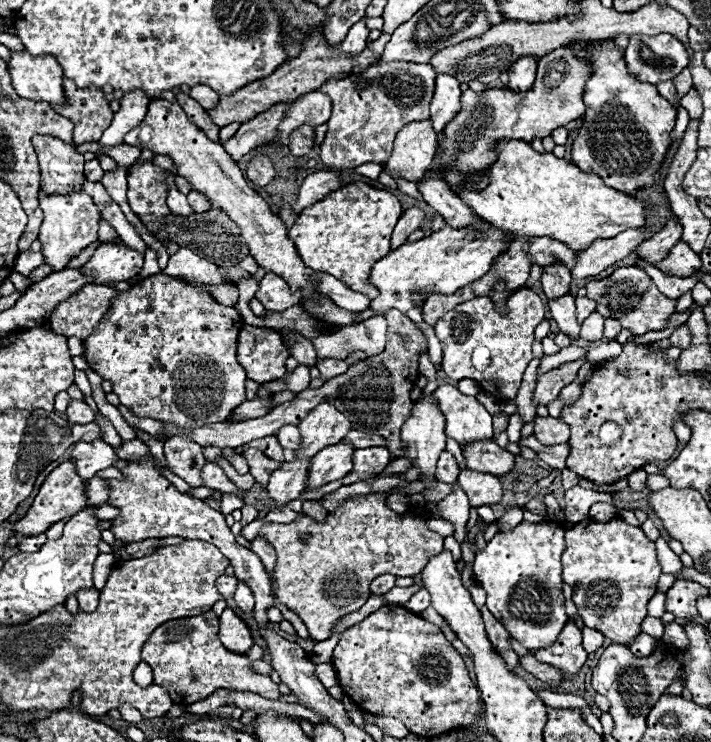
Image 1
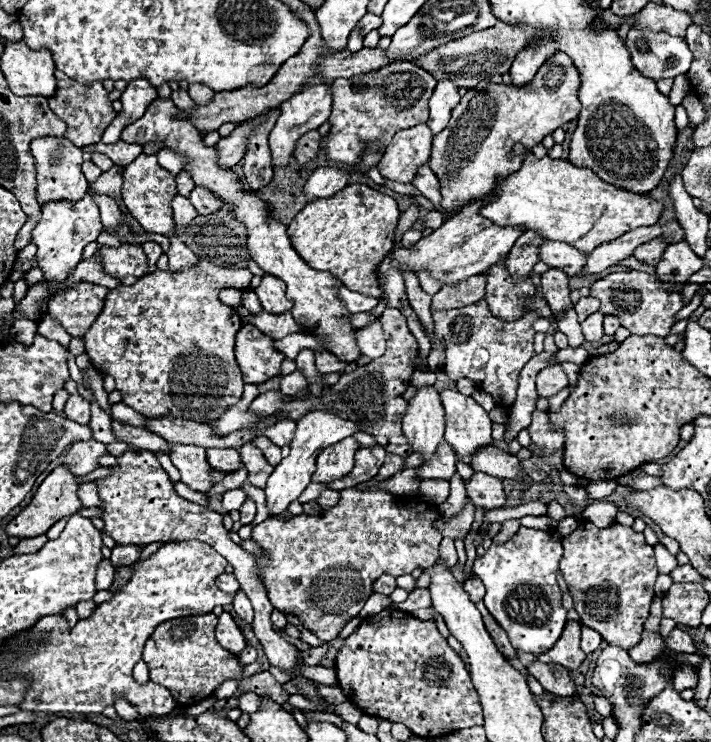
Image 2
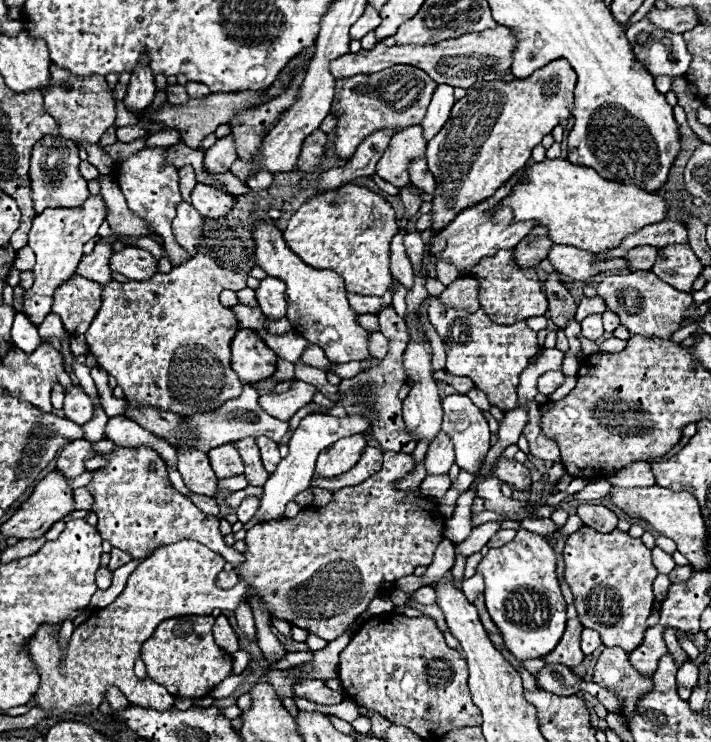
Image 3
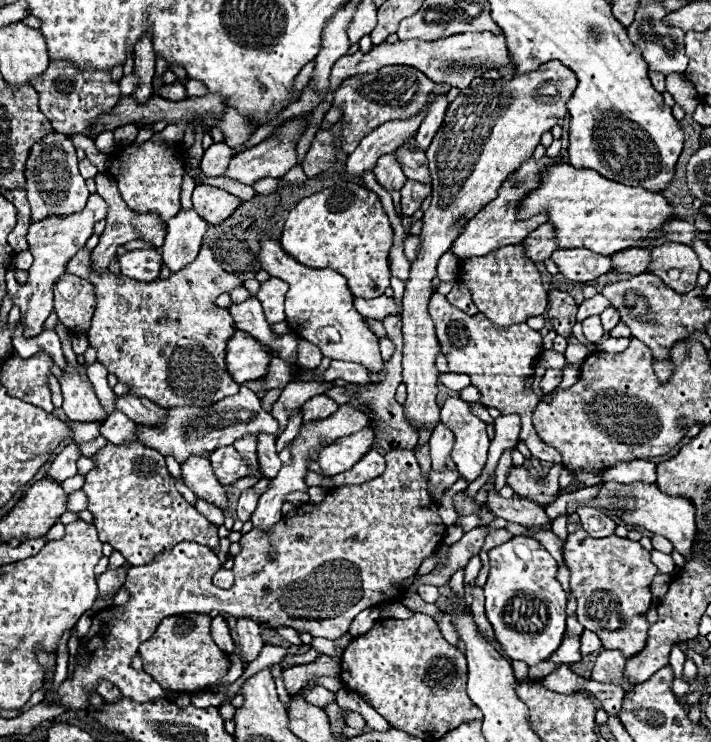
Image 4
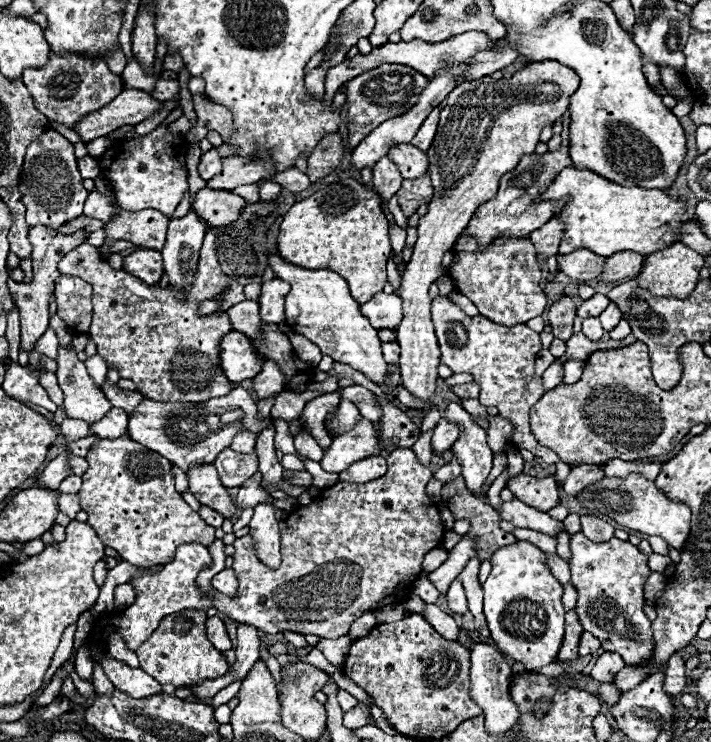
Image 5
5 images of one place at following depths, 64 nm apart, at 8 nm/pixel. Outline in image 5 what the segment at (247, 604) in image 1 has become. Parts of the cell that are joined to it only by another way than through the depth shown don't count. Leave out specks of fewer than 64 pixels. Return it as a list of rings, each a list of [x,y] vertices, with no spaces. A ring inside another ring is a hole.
[[[238,624],[238,644],[236,644],[236,662],[234,662],[236,680],[244,678],[258,658],[260,658],[258,630],[250,624]]]

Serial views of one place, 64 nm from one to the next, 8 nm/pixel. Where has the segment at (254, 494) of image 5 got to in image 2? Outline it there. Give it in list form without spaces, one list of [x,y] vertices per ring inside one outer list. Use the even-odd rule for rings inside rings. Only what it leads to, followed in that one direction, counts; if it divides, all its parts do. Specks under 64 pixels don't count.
[[[248,498],[248,500],[242,504],[242,508],[240,508],[240,522],[242,522],[242,524],[250,524],[250,522],[254,520],[254,516],[256,516],[256,504]]]

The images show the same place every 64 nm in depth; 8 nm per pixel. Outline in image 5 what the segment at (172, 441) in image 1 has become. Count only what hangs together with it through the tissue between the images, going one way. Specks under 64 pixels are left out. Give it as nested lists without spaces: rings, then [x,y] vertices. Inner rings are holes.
[[[196,464],[188,472],[188,488],[200,500],[200,504],[210,506],[220,512],[224,518],[230,518],[236,512],[236,506],[222,486],[218,472],[212,464]]]

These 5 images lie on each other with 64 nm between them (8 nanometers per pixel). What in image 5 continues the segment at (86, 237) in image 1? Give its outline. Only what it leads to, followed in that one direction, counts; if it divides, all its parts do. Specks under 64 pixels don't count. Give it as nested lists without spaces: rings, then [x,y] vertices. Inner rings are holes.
[[[90,192],[88,200],[84,204],[84,216],[108,222],[114,216],[114,206],[112,206],[110,198],[106,198],[106,196],[98,194],[98,192]],[[34,226],[30,228],[30,244],[32,244],[32,282],[30,284],[17,283],[8,277],[8,288],[10,288],[10,296],[14,298],[14,304],[20,308],[20,340],[22,340],[22,348],[30,350],[34,346],[34,342],[46,332],[48,328],[48,306],[50,306],[50,298],[54,292],[54,280],[60,276],[58,272],[58,262],[72,252],[76,246],[80,246],[86,240],[86,230],[76,230],[72,234],[58,234],[54,228],[48,226]]]

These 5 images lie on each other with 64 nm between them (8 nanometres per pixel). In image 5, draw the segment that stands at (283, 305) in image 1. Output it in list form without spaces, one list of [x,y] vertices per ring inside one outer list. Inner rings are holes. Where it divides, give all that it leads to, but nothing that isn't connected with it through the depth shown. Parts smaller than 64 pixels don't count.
[[[268,280],[262,282],[262,294],[260,294],[260,316],[266,324],[280,324],[284,322],[284,298],[290,292],[290,286],[280,280]]]

